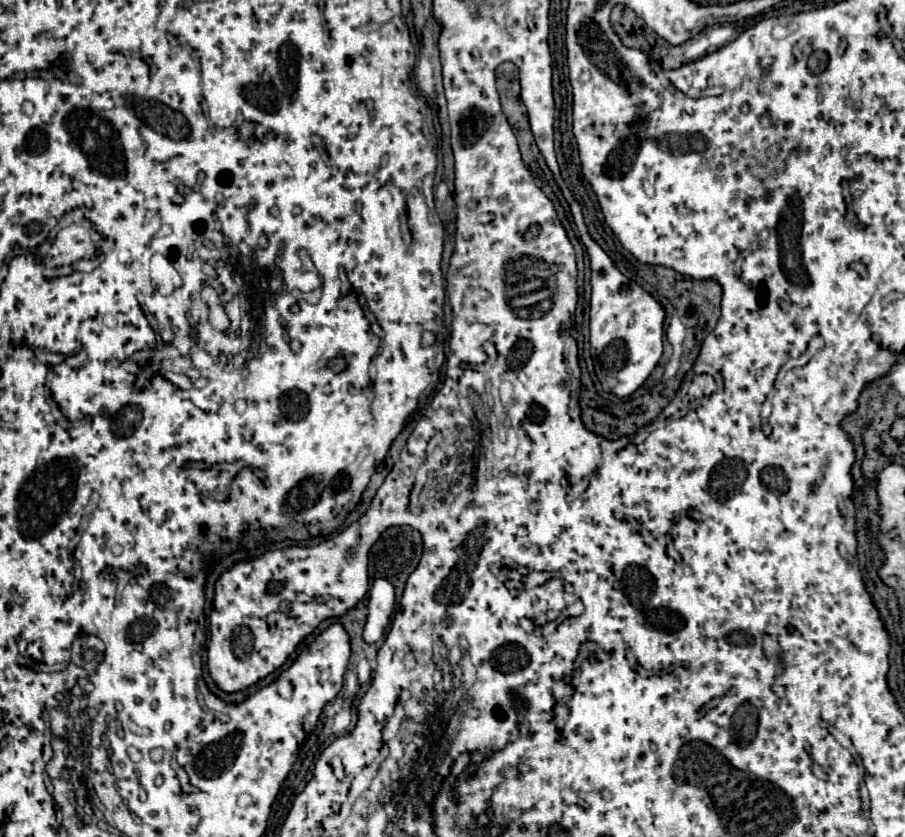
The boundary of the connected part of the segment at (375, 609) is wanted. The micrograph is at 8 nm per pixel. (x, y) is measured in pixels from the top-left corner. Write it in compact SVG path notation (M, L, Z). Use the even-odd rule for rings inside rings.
M380 578L374 580L370 592L370 604L368 604L368 620L364 626L364 640L366 642L378 642L384 634L384 628L390 622L392 610L394 610L394 588L388 580Z

